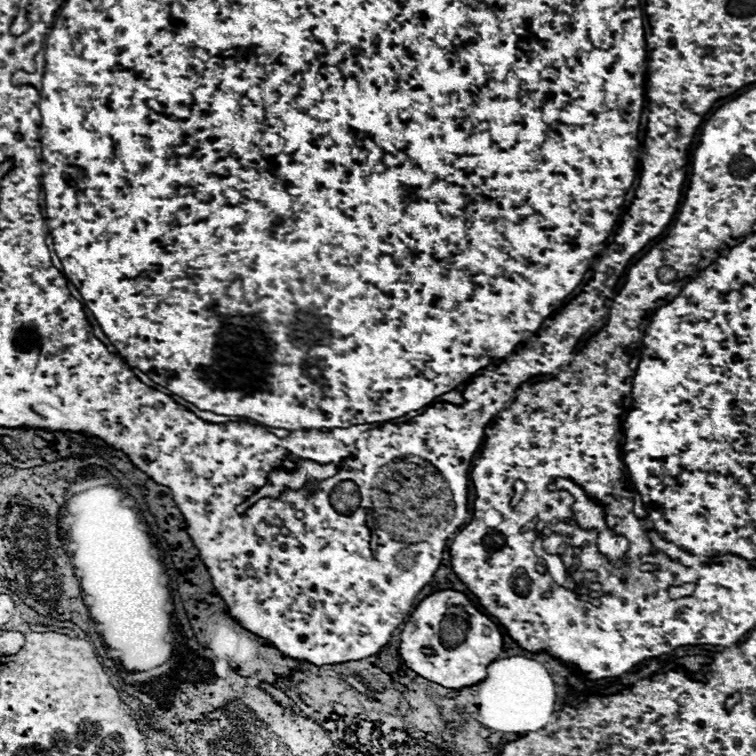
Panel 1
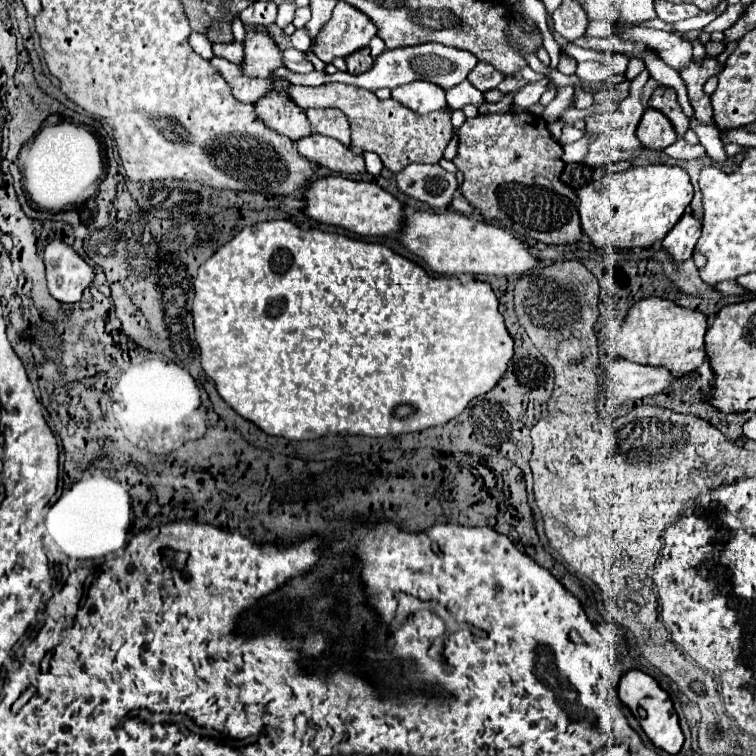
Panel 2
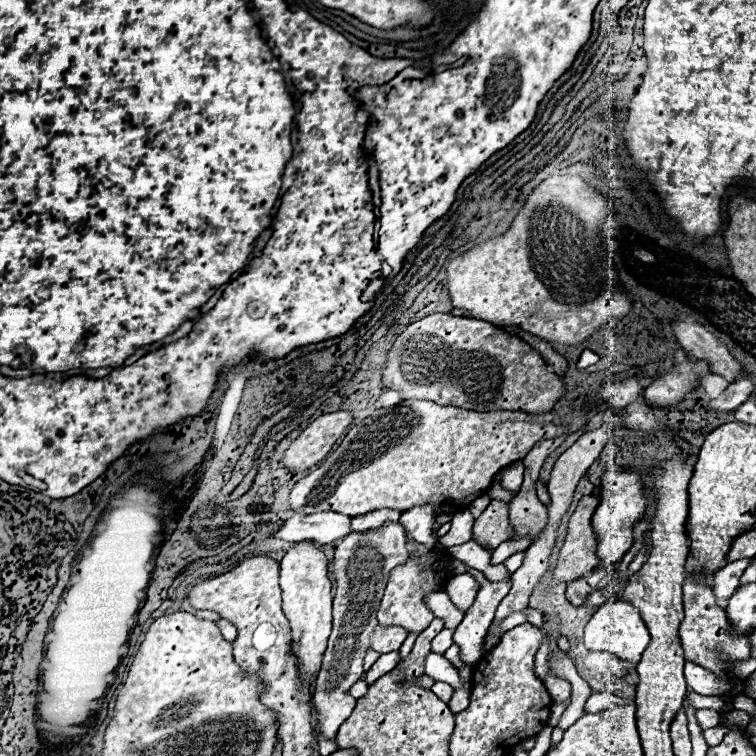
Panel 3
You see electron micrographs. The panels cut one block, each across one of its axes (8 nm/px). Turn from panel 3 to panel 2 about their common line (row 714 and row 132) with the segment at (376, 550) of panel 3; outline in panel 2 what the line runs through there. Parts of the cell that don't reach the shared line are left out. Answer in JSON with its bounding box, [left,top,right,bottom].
[306,108,350,146]

